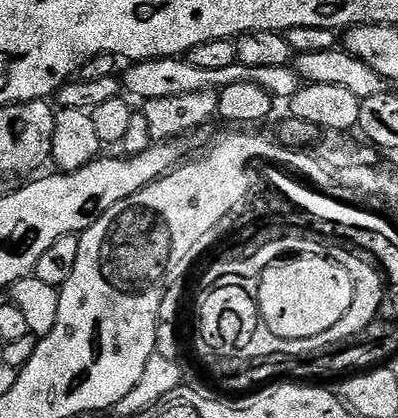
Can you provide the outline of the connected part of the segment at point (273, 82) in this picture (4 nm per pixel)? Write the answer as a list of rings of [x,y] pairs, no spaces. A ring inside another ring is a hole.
[[[170,56],[160,60],[140,60],[132,63],[128,68],[131,69],[127,73],[122,73],[121,86],[128,97],[136,96],[139,102],[146,102],[153,98],[177,98],[177,94],[197,94],[201,90],[210,88],[222,90],[236,85],[237,82],[253,82],[264,88],[276,101],[287,102],[298,94],[301,87],[299,75],[291,66],[286,68],[257,66],[254,68],[236,62],[225,70],[201,70],[201,66],[193,66],[193,62],[189,58]]]

